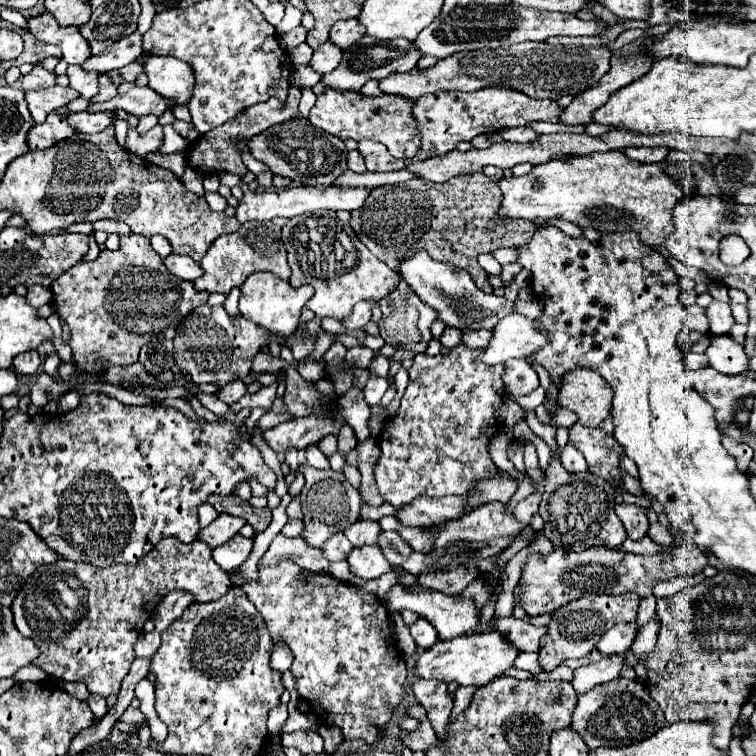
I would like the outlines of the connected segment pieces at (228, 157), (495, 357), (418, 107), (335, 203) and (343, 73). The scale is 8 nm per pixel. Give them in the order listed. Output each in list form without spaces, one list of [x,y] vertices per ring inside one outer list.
[[[290,85],[286,101],[268,99],[264,103],[252,105],[250,109],[244,109],[240,113],[240,117],[234,117],[232,121],[226,121],[224,125],[220,125],[220,127],[212,129],[210,133],[206,133],[204,137],[200,137],[198,139],[198,169],[204,169],[204,171],[232,171],[236,175],[244,175],[246,165],[242,163],[236,141],[248,141],[248,137],[254,137],[256,133],[262,133],[264,129],[268,129],[272,125],[294,119],[298,115],[298,101],[300,101],[300,89],[296,85]]]
[[[512,313],[496,323],[492,339],[478,359],[488,365],[498,365],[514,357],[528,357],[540,345],[544,345],[544,333],[536,329],[534,321]]]
[[[484,87],[472,93],[438,91],[414,99],[414,115],[422,135],[422,149],[414,157],[418,161],[444,155],[456,147],[458,141],[472,141],[476,135],[496,133],[506,127],[526,125],[533,121],[558,123],[562,107],[554,99],[534,99],[516,89]]]
[[[288,185],[286,191],[250,191],[248,187],[244,187],[244,197],[236,209],[236,217],[240,223],[246,221],[270,221],[274,217],[296,217],[302,213],[310,213],[316,209],[328,209],[328,211],[354,211],[360,209],[366,201],[366,197],[370,195],[372,187],[338,187],[338,185],[330,185],[330,187],[310,187],[310,185]]]
[[[396,37],[396,39],[390,39],[390,41],[374,41],[370,45],[366,45],[364,39],[360,39],[356,45],[348,47],[344,51],[340,65],[332,73],[324,75],[322,79],[324,79],[326,87],[340,89],[340,91],[356,91],[370,79],[382,79],[388,73],[396,73],[396,71],[412,71],[420,57],[422,55],[414,47],[414,43],[404,39],[404,37]]]

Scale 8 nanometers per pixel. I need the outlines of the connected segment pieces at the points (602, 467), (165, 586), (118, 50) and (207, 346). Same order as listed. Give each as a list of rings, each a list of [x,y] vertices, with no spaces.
[[[576,423],[570,427],[570,443],[584,455],[592,473],[608,479],[610,483],[620,479],[618,463],[624,451],[612,435],[606,435],[602,429],[588,429]]]
[[[168,537],[168,539],[172,539],[172,543],[170,547],[162,547],[164,553],[160,553],[160,545],[156,545],[156,549],[152,549],[152,553],[142,557],[136,565],[112,565],[106,569],[94,569],[80,561],[58,559],[56,563],[38,567],[24,581],[20,593],[10,605],[18,631],[34,639],[36,645],[40,645],[42,653],[34,661],[34,665],[58,679],[82,681],[86,683],[90,693],[108,697],[120,691],[120,683],[130,671],[132,661],[136,659],[134,643],[140,637],[148,617],[154,613],[156,605],[170,591],[184,589],[196,595],[196,601],[200,603],[216,601],[228,591],[230,579],[226,571],[222,571],[212,559],[212,547],[208,543],[204,541],[182,543],[182,541],[176,541],[176,537]]]
[[[134,31],[132,35],[126,35],[120,41],[106,47],[102,53],[92,55],[88,61],[82,63],[82,69],[96,71],[96,73],[108,73],[112,69],[120,69],[120,67],[136,61],[142,53],[144,53],[142,35],[138,31]]]
[[[202,305],[196,307],[176,331],[174,363],[180,369],[186,369],[196,385],[216,383],[218,387],[224,387],[236,377],[250,373],[252,361],[258,351],[262,351],[272,342],[280,346],[286,345],[288,339],[290,335],[276,335],[272,331],[260,329],[258,325],[252,325],[252,321],[244,317],[230,317],[222,305],[220,307]]]

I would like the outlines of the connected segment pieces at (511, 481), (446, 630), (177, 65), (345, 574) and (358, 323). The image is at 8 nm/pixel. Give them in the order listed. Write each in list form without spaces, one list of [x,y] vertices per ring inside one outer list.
[[[496,467],[496,473],[492,477],[476,481],[476,485],[464,493],[466,505],[464,505],[462,515],[470,513],[472,509],[486,505],[486,503],[494,503],[494,501],[506,503],[506,501],[510,501],[510,497],[516,493],[516,487],[518,487],[516,477],[512,477],[510,473]]]
[[[394,585],[390,589],[390,599],[388,599],[388,609],[390,611],[402,611],[402,609],[410,609],[410,611],[416,611],[418,615],[422,615],[424,619],[428,619],[440,639],[452,639],[452,637],[458,637],[458,635],[474,635],[480,631],[480,611],[476,609],[476,603],[474,599],[466,599],[466,597],[452,597],[452,595],[444,595],[440,591],[434,591],[434,589],[426,589],[426,587],[400,587],[400,585]]]
[[[146,57],[144,73],[148,75],[148,85],[162,97],[174,99],[178,105],[188,103],[194,87],[194,69],[174,57]]]
[[[346,560],[332,563],[330,569],[328,569],[328,573],[330,573],[332,577],[340,579],[340,581],[348,581],[348,579],[352,577],[352,573],[350,573],[350,569],[348,569],[348,563],[346,563]]]
[[[360,301],[360,305],[356,305],[356,309],[352,311],[352,317],[348,317],[348,321],[342,321],[342,325],[362,329],[370,319],[372,319],[372,305],[368,305],[368,301]]]

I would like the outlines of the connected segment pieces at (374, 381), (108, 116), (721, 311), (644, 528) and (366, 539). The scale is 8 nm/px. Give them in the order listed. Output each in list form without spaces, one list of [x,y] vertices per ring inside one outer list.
[[[370,375],[363,389],[364,397],[370,405],[376,405],[380,401],[380,397],[385,394],[387,388],[388,382],[386,378]]]
[[[104,111],[104,113],[68,113],[68,119],[72,121],[72,127],[76,127],[80,133],[100,133],[106,127],[114,125],[116,121],[116,113],[112,111]]]
[[[712,301],[706,307],[706,315],[710,319],[710,329],[714,333],[724,333],[734,325],[734,317],[730,311],[730,303],[722,303],[722,301]]]
[[[616,505],[616,515],[626,527],[626,533],[632,541],[640,541],[648,533],[648,517],[646,511],[638,505]]]
[[[356,521],[352,523],[348,529],[344,529],[344,535],[348,537],[348,541],[358,547],[358,545],[374,545],[378,541],[380,535],[380,525],[376,521]]]

